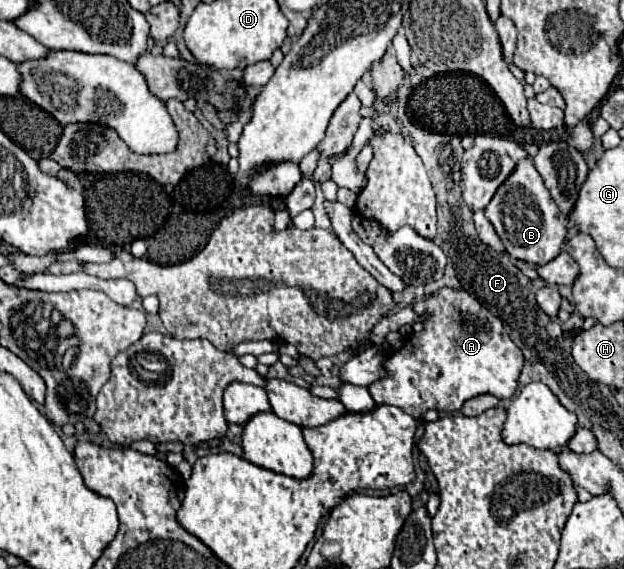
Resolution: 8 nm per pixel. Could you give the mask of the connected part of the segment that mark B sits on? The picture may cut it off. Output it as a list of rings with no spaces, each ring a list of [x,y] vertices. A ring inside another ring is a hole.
[[[531,158],[519,162],[519,168],[507,178],[507,184],[499,186],[485,208],[485,216],[493,224],[507,254],[513,260],[523,260],[531,266],[543,266],[557,258],[567,240],[567,220],[563,220],[563,214],[551,200]]]

